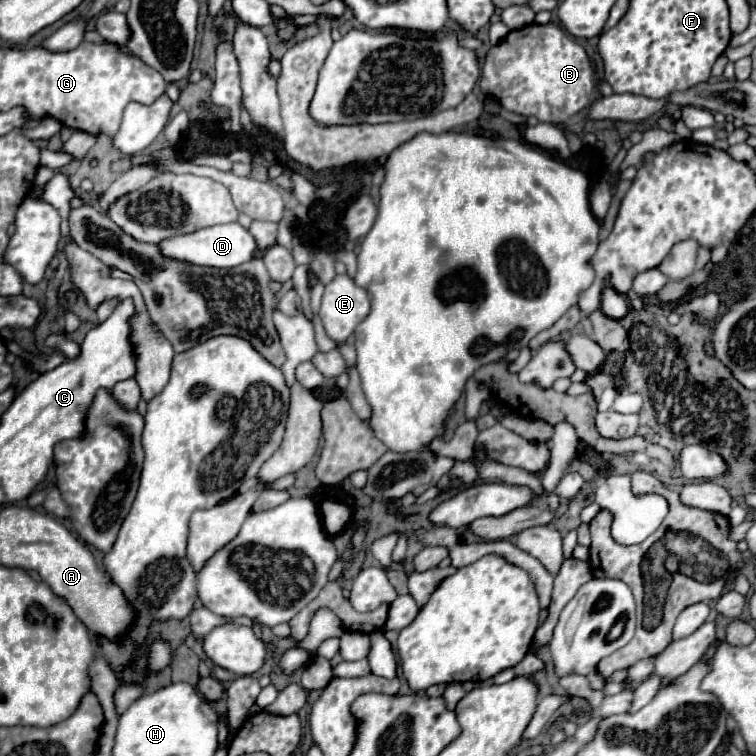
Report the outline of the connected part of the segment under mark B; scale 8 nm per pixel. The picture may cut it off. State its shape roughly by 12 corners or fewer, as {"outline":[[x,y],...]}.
{"outline":[[557,24],[487,52],[481,90],[539,122],[591,104],[583,46]]}

